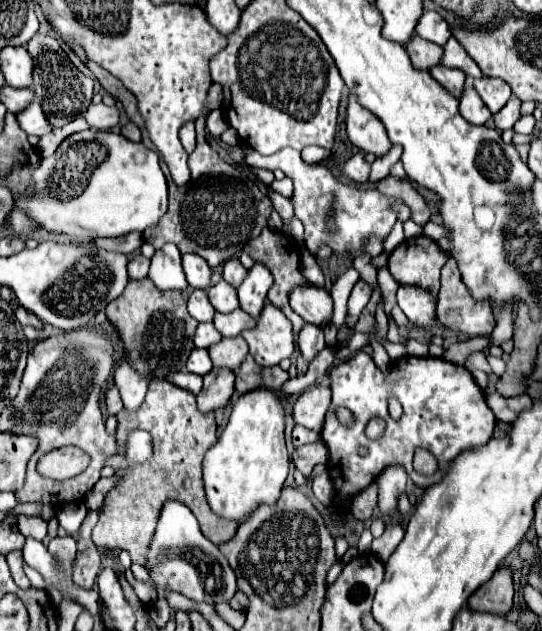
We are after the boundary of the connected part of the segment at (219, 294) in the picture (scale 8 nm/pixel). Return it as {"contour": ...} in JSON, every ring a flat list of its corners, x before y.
{"contour":[[222,279,220,283,216,283,216,285,210,287,208,297,210,297,212,307,214,307,216,311,220,311,220,313,230,313,230,311,238,309,236,289,234,289,230,283,226,283,224,279]]}

